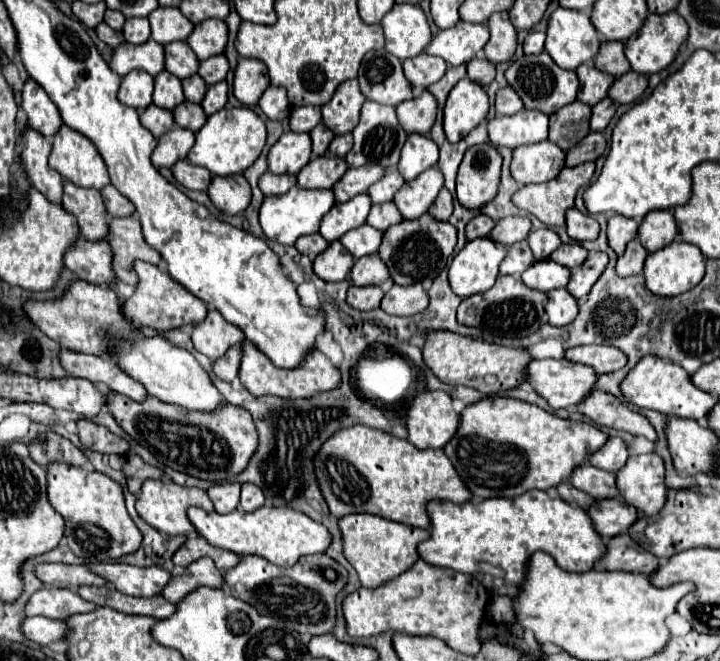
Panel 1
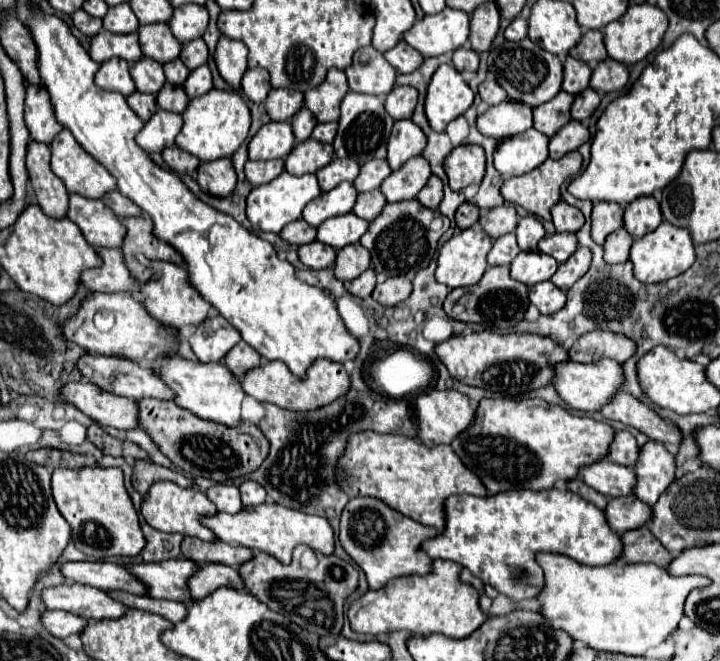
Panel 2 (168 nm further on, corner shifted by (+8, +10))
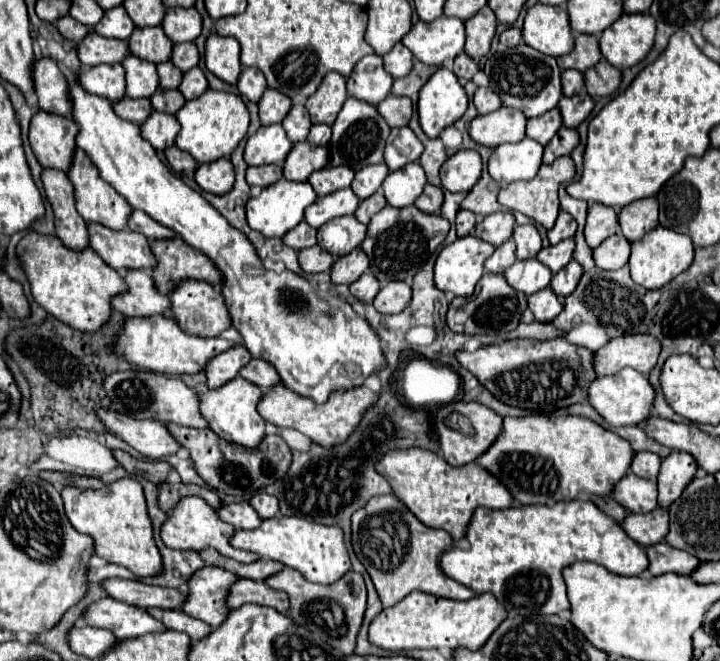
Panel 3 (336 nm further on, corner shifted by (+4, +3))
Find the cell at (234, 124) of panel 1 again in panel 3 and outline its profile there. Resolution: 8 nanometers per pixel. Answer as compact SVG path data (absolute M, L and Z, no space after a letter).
M206 90L196 100L186 102L178 110L176 120L182 126L176 136L176 146L190 152L198 164L214 162L222 156L228 156L238 146L238 142L246 136L250 124L250 116L242 98L230 92L216 92L216 90Z

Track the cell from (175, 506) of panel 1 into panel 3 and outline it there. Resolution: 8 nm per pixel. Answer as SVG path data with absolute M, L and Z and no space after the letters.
M188 496L188 498L182 498L178 502L178 506L168 514L168 520L164 522L162 526L162 540L166 546L174 548L174 550L194 550L194 552L200 552L200 550L206 550L206 548L216 548L220 554L228 556L228 558L234 558L238 562L254 562L258 560L256 554L252 552L244 552L244 550L238 550L230 544L230 538L234 536L234 526L222 522L216 514L214 508L210 508L202 498L198 496Z

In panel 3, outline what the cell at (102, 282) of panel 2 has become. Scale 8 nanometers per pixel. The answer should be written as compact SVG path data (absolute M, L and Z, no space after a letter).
M126 272L128 292L114 298L114 310L124 316L166 316L170 312L168 296L156 290L150 272Z

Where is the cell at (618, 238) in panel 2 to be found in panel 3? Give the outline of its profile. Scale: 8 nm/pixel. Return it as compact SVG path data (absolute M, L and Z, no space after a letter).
M616 232L614 236L606 238L604 244L594 248L592 254L594 254L594 262L598 264L598 268L602 268L602 270L618 270L628 262L630 242L620 232Z

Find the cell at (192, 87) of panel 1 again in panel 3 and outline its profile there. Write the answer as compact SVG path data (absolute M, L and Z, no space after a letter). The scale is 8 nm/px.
M170 60L156 64L156 70L158 70L158 82L162 88L178 88L178 84L182 82L182 72Z

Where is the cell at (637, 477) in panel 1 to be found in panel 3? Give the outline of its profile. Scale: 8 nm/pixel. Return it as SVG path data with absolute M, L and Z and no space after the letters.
M672 452L662 462L662 472L658 474L658 504L668 508L678 496L682 496L684 488L696 476L698 464L688 452Z

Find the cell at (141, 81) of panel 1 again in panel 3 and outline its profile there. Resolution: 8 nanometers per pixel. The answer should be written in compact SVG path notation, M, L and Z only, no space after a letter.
M100 64L76 74L78 84L96 96L104 96L110 102L118 102L126 94L126 80L120 64Z

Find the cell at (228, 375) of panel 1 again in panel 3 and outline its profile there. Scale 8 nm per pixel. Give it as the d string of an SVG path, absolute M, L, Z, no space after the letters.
M252 358L250 364L240 372L240 376L256 386L260 386L264 392L270 390L274 384L280 382L280 376L272 364L268 364L262 358Z

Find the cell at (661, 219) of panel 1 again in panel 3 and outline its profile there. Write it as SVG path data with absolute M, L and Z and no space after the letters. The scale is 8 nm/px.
M656 198L634 200L624 206L618 214L618 224L622 234L634 242L644 236L644 232L658 226L658 202Z

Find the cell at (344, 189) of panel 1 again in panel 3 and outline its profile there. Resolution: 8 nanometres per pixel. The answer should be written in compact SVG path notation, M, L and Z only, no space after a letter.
M326 166L322 170L316 170L310 178L308 184L314 188L318 196L332 194L334 190L342 190L350 186L350 180L354 178L354 172L350 168L342 166Z

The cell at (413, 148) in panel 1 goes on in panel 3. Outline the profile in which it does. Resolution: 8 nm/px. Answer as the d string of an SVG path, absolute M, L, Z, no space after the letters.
M408 126L392 128L384 148L384 162L392 172L410 162L416 162L420 154L422 154L422 142L414 136L414 132Z

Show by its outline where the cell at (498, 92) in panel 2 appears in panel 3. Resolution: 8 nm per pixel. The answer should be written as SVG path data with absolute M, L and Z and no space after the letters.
M476 88L474 92L474 106L478 110L478 114L488 114L488 112L494 112L500 104L498 100L498 94L490 88Z

